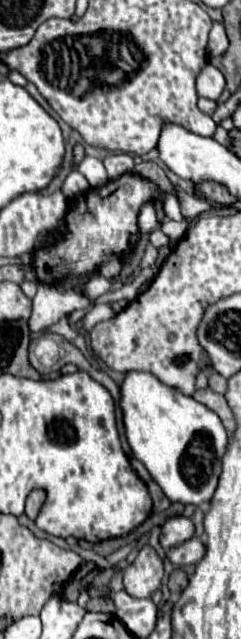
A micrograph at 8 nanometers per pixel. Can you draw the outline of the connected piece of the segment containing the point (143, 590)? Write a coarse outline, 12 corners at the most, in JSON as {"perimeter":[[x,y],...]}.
{"perimeter":[[143,545],[123,571],[131,597],[151,597],[163,577],[157,551]]}

